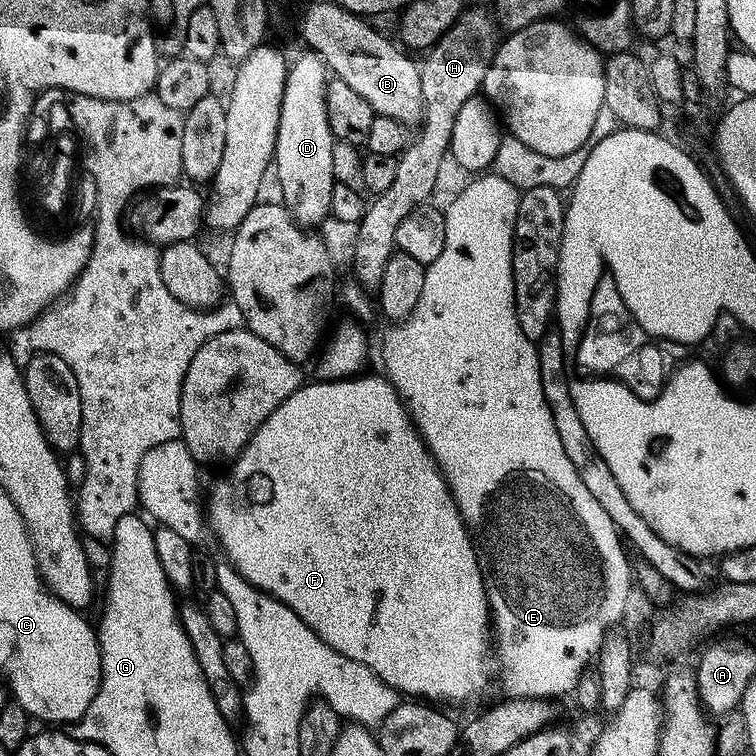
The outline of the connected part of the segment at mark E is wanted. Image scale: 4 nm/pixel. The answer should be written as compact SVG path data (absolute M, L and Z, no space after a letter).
M480 174L469 179L468 185L450 208L443 211L445 218L445 248L432 264L424 270L422 295L418 297L418 306L404 320L393 323L384 336L384 368L386 379L396 388L403 400L412 422L415 424L424 445L432 451L440 473L452 492L454 502L462 514L464 524L478 549L480 573L484 579L484 589L488 595L490 628L494 633L494 652L498 657L498 668L504 671L504 684L513 697L538 696L553 698L563 692L571 693L578 678L593 663L600 651L604 636L609 629L619 625L626 610L627 595L634 590L634 568L628 565L625 541L617 532L610 514L594 502L590 490L586 490L578 470L566 458L562 450L562 441L558 439L558 430L550 418L550 406L542 392L542 380L539 377L539 354L537 345L518 326L518 314L514 306L514 278L512 277L512 235L518 214L518 202L521 189L514 187L506 178L495 174Z

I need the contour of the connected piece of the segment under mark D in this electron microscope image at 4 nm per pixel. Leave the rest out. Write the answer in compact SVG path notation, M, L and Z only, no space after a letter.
M305 52L289 65L280 108L273 165L280 182L283 204L298 224L314 228L331 213L335 180L332 172L332 150L335 136L327 116L326 90L328 69L317 53Z

